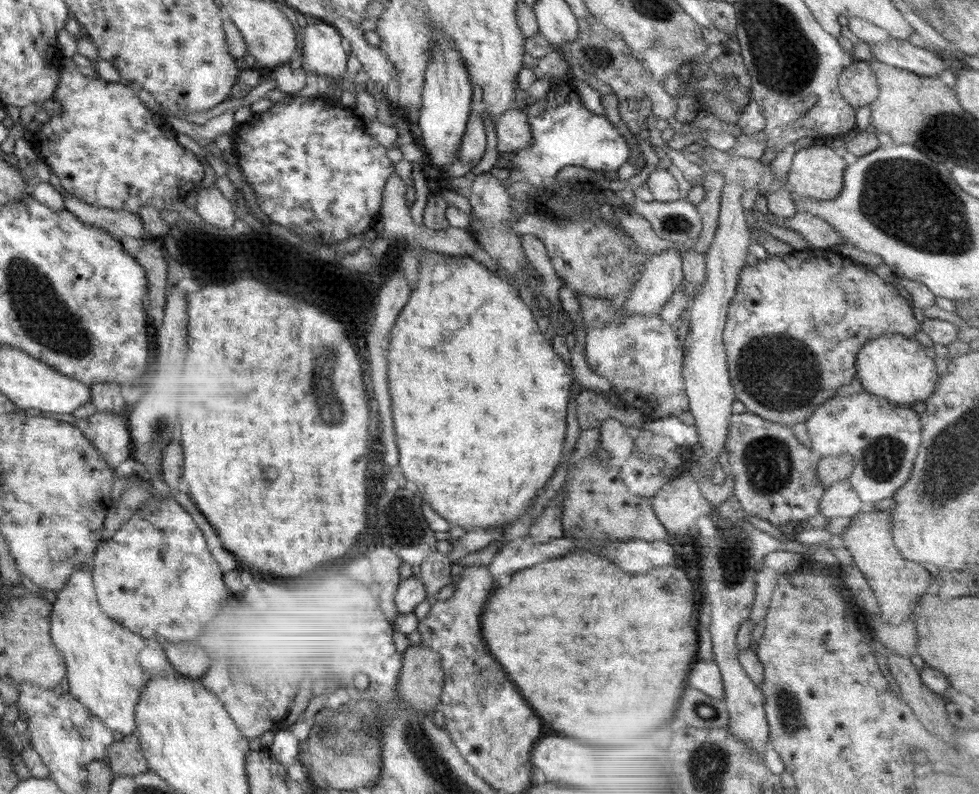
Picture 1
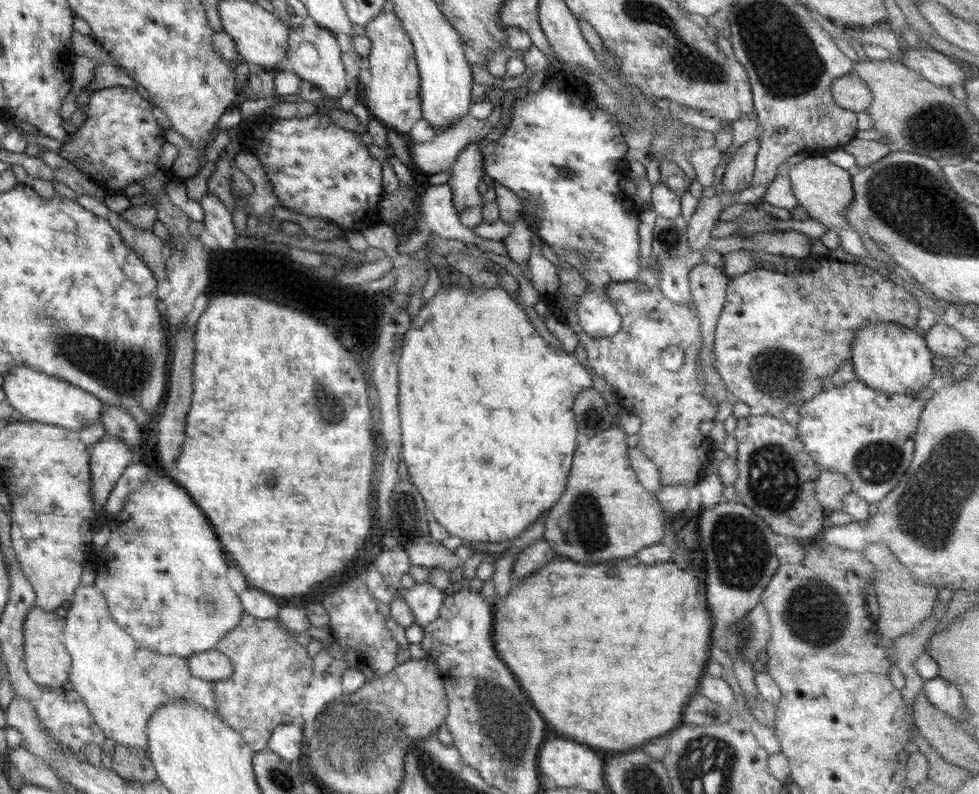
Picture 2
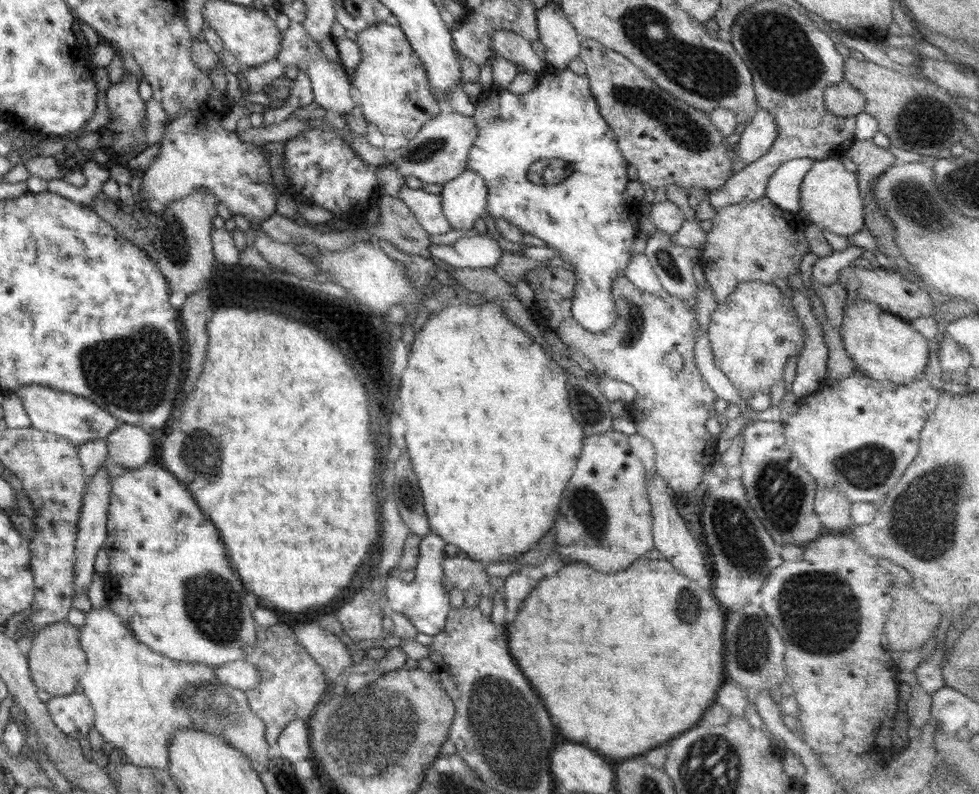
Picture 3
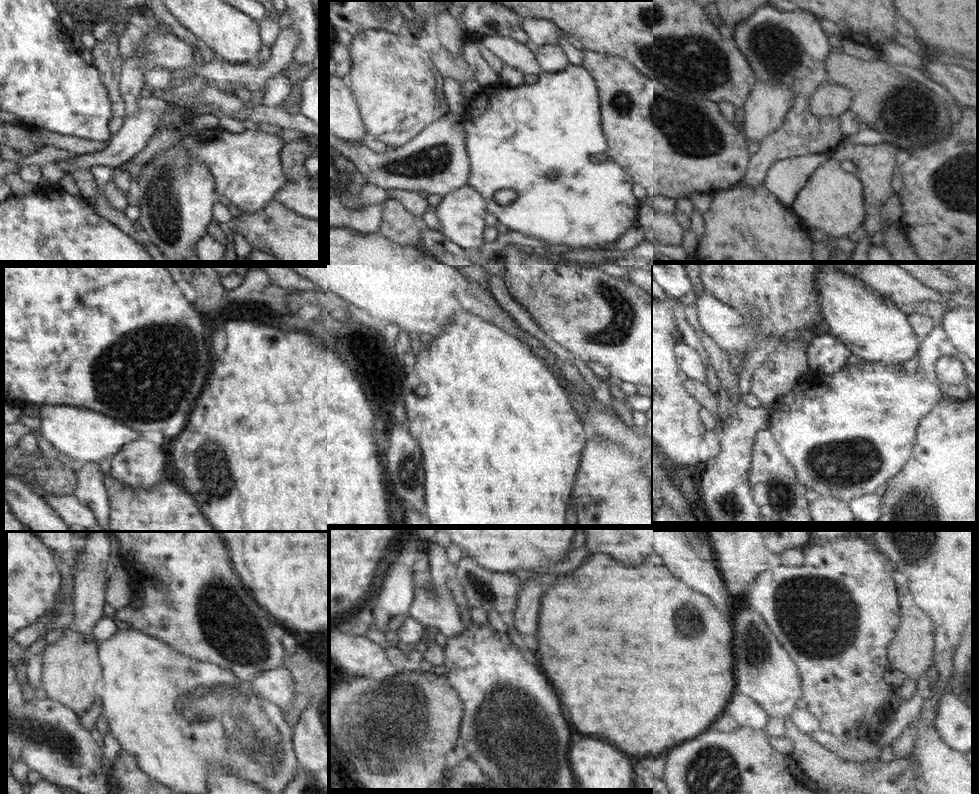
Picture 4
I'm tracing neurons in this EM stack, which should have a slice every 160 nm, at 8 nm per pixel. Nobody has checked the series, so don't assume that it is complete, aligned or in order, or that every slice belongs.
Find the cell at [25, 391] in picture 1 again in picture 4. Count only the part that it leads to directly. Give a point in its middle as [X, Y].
[87, 435]

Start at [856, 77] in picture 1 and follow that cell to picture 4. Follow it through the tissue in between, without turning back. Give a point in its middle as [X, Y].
[830, 100]

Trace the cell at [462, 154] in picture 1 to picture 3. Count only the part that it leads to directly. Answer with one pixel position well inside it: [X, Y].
[465, 199]

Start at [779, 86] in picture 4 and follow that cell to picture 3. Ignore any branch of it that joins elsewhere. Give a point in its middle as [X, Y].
[759, 136]

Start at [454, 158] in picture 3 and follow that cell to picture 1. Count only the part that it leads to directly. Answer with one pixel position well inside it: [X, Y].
[514, 134]

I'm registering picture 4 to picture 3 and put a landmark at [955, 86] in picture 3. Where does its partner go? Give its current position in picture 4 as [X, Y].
[952, 81]

